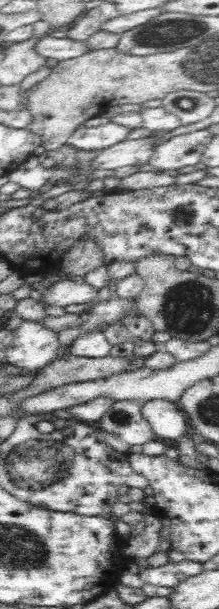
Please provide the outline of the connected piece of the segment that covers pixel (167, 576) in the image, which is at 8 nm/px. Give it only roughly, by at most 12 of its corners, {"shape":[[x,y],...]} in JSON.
{"shape":[[189,560],[156,568],[145,561],[138,573],[142,582],[170,589],[203,570]]}

